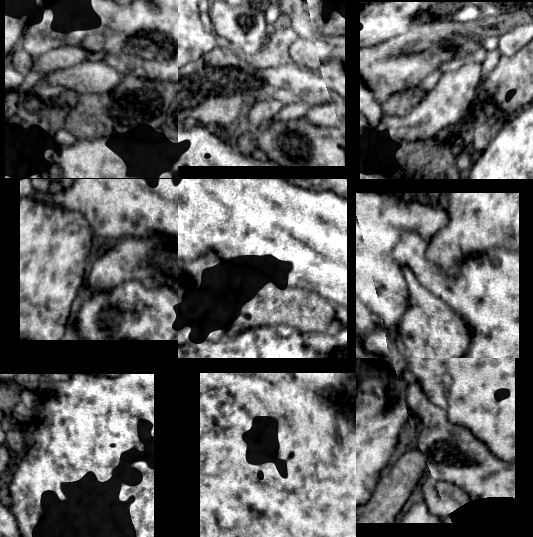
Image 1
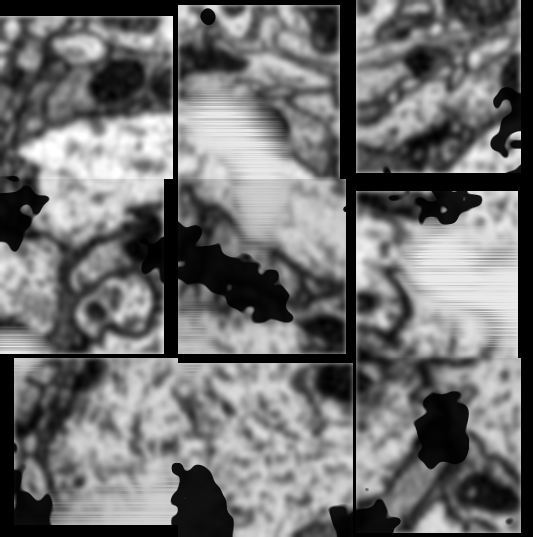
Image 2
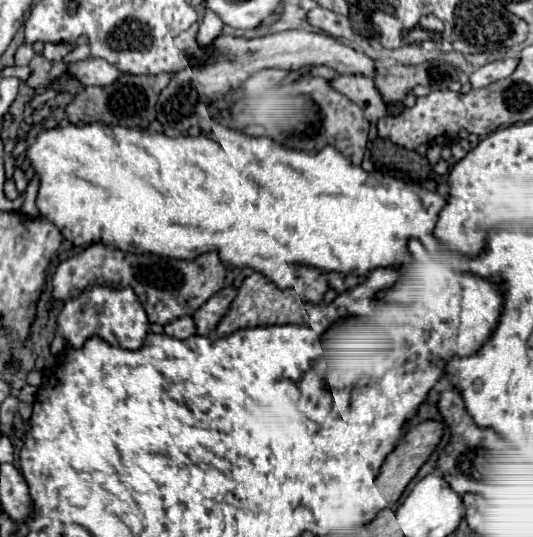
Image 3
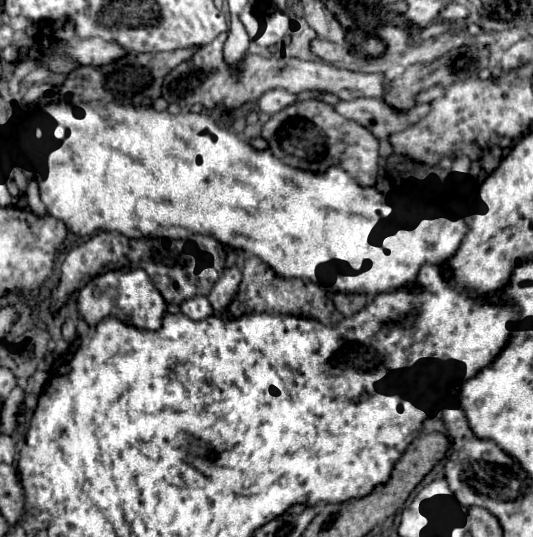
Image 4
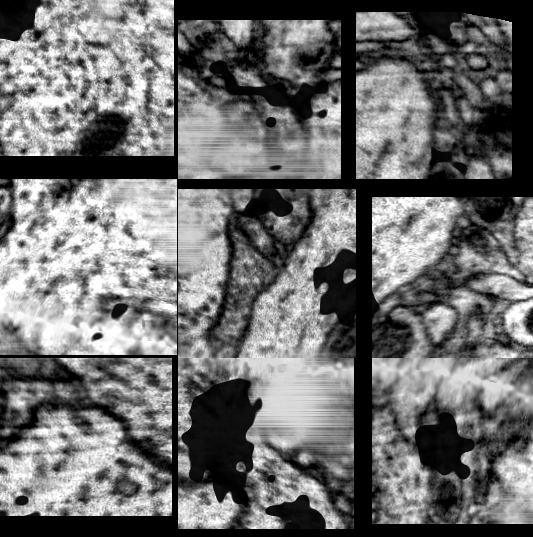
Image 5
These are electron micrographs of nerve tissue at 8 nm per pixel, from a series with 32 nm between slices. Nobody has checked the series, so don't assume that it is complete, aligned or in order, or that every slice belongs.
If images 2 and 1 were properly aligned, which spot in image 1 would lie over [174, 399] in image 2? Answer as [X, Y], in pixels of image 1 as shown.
[130, 428]

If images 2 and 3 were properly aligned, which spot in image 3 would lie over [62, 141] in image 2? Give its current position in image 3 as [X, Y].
[83, 142]

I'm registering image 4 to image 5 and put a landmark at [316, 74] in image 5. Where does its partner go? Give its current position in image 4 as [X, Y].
[41, 222]

